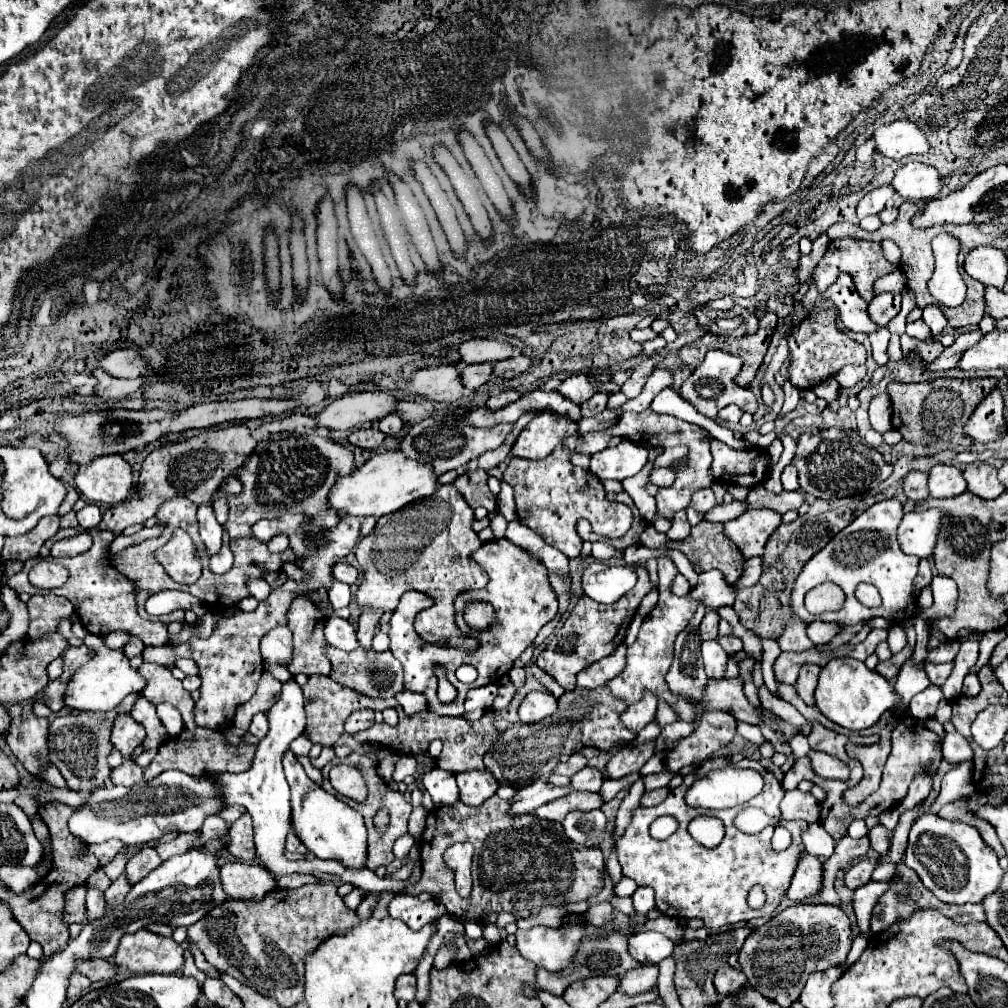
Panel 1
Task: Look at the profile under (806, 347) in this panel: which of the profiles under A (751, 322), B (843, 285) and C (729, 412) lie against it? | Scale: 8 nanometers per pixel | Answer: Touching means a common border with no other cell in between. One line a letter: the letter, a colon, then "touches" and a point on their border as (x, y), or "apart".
A: apart
B: touches (836, 312)
C: apart

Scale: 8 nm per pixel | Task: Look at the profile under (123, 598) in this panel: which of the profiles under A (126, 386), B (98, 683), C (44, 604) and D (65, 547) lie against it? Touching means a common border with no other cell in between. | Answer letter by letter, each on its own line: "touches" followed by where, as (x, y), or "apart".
A: apart
B: touches (94, 634)
C: touches (66, 598)
D: touches (83, 552)

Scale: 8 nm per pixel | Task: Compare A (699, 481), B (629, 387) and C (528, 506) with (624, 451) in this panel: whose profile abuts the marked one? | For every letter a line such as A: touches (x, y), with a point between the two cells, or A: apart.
A: touches (636, 443)
B: apart
C: touches (594, 474)

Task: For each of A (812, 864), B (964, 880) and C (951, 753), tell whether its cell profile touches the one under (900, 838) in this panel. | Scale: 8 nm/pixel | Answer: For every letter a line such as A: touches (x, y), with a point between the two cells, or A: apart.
A: apart
B: touches (908, 837)
C: apart

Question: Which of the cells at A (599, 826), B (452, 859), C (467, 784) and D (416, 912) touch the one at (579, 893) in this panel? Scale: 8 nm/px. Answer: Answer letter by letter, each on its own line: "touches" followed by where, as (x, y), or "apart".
A: touches (574, 842)
B: touches (471, 867)
C: touches (475, 805)
D: touches (398, 895)

